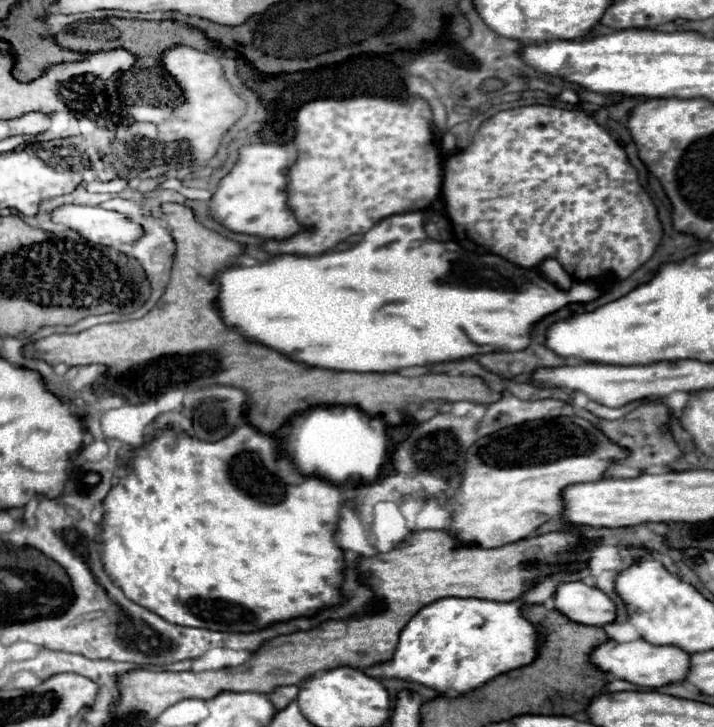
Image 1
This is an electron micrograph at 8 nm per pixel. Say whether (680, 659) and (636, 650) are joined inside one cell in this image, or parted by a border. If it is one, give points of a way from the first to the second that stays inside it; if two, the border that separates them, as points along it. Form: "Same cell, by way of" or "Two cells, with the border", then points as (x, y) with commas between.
Same cell, by way of (647, 663)

